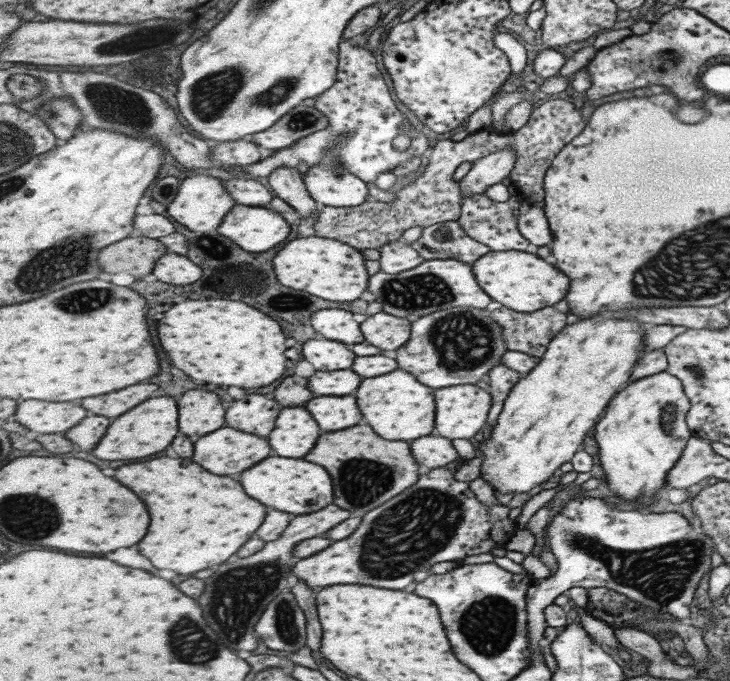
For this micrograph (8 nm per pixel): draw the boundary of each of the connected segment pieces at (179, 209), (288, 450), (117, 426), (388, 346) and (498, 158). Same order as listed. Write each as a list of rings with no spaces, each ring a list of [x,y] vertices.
[[[203,174],[185,175],[177,198],[166,206],[166,210],[175,221],[181,223],[187,229],[209,232],[217,231],[222,226],[223,220],[226,219],[226,216],[230,214],[237,203],[223,180]]]
[[[283,408],[276,426],[271,434],[271,446],[285,458],[307,456],[321,436],[319,423],[307,408]]]
[[[169,396],[151,398],[151,400],[147,400],[147,404],[133,408],[133,412],[127,412],[127,416],[121,416],[115,420],[115,424],[111,424],[107,436],[103,438],[103,444],[99,444],[99,448],[95,448],[95,456],[101,460],[147,458],[147,456],[153,456],[157,452],[167,450],[177,434],[179,434],[177,402]]]
[[[383,310],[368,317],[361,325],[366,341],[383,350],[399,350],[412,336],[413,323],[409,319]]]
[[[513,146],[478,160],[469,174],[459,183],[459,193],[464,198],[485,195],[491,186],[503,183],[503,178],[510,176],[515,161],[517,152],[513,150]]]

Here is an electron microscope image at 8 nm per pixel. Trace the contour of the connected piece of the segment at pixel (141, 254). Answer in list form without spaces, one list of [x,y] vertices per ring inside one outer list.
[[[141,235],[103,248],[98,261],[104,272],[117,274],[123,271],[135,278],[143,278],[154,272],[158,260],[167,253],[169,249],[163,241]]]

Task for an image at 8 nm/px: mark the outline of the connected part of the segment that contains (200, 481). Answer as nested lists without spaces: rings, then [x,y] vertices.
[[[157,458],[133,466],[123,466],[117,472],[117,480],[123,480],[129,488],[135,488],[147,502],[151,510],[151,532],[143,538],[143,544],[139,544],[141,552],[153,560],[157,568],[163,570],[175,570],[179,574],[195,574],[205,568],[227,562],[235,552],[241,550],[247,540],[261,528],[267,516],[267,506],[255,498],[251,498],[243,484],[233,480],[231,476],[215,476],[207,472],[201,464],[195,464],[193,460],[181,460],[181,458]]]

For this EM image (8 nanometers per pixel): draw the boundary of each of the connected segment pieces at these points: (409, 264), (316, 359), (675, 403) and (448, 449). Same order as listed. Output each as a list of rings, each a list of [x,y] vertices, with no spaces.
[[[403,240],[386,244],[380,248],[380,270],[390,275],[410,271],[425,260],[417,250]]]
[[[318,338],[307,342],[303,356],[309,360],[317,370],[333,372],[333,370],[347,370],[356,360],[356,354],[346,344],[336,340]]]
[[[659,372],[641,380],[635,380],[625,386],[615,400],[611,400],[605,414],[598,420],[594,438],[599,448],[599,459],[606,486],[627,502],[639,502],[639,504],[653,504],[653,498],[657,492],[667,487],[667,480],[674,470],[679,459],[683,456],[689,440],[693,437],[687,416],[690,414],[691,401],[687,396],[682,380],[674,373]]]
[[[423,436],[423,440],[415,440],[411,448],[424,471],[447,466],[459,458],[451,439],[442,436]]]

